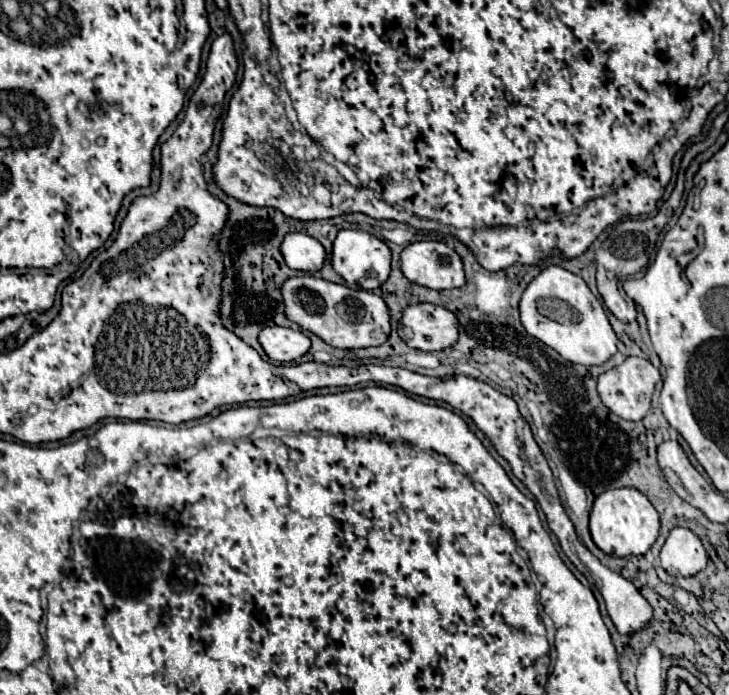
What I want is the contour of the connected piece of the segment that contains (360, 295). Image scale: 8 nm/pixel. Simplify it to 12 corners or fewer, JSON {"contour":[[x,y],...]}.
{"contour":[[310,274],[280,286],[284,316],[334,348],[380,346],[388,306]]}

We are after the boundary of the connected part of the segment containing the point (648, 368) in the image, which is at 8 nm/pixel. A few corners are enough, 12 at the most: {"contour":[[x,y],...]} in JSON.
{"contour":[[626,358],[600,374],[598,394],[616,416],[640,422],[660,372]]}

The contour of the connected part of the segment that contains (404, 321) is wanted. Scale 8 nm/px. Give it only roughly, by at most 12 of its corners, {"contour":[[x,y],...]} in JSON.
{"contour":[[412,304],[398,336],[416,350],[458,340],[458,320],[444,306]]}

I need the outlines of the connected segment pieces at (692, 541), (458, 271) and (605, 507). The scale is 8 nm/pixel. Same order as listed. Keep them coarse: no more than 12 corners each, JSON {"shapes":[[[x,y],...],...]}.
{"shapes":[[[674,528],[660,550],[670,576],[690,578],[708,556],[692,530]],[[442,242],[408,244],[400,268],[432,290],[466,282],[460,256]],[[636,488],[602,492],[590,512],[594,544],[638,556],[660,518]]]}

